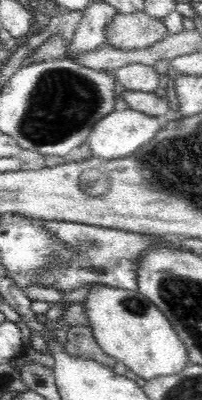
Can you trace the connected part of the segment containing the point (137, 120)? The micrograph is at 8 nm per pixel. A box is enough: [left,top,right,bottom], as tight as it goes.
[87,109,162,161]

